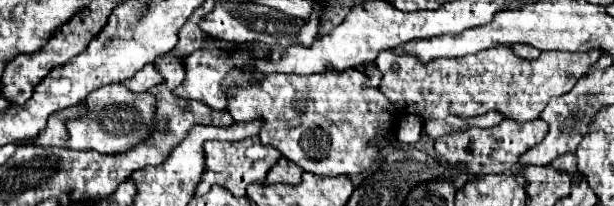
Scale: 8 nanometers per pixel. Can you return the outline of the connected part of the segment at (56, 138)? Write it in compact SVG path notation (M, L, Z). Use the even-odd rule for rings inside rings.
M77 105L77 107L71 107L71 109L63 109L63 111L57 111L55 115L51 115L49 123L47 123L47 129L39 135L39 143L37 145L63 145L63 139L67 137L67 129L63 127L63 119L71 117L71 115L81 115L83 113L83 107Z

